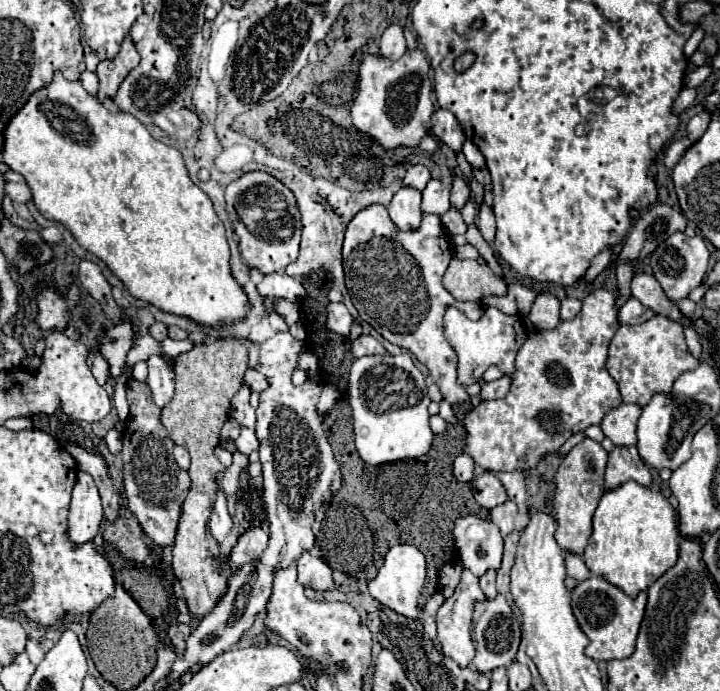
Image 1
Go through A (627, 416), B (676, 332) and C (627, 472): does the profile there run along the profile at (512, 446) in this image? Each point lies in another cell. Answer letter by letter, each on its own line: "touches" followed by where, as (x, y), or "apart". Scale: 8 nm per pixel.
A: touches (608, 411)
B: touches (606, 367)
C: apart

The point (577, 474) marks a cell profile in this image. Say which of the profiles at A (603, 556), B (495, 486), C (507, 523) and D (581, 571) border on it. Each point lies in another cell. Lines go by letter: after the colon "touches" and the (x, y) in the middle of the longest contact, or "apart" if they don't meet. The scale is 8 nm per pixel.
A: touches (591, 523)
B: apart
C: apart
D: touches (574, 552)

